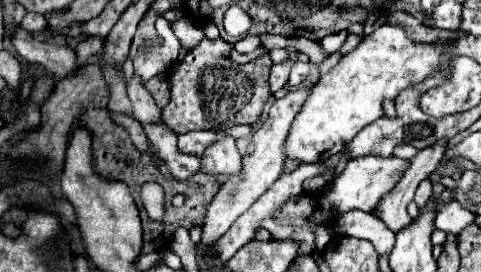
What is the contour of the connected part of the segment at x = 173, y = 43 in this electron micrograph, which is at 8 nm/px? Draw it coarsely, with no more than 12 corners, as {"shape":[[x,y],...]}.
{"shape":[[156,19],[164,45],[148,45],[134,59],[134,73],[146,83],[180,55],[172,23]]}

